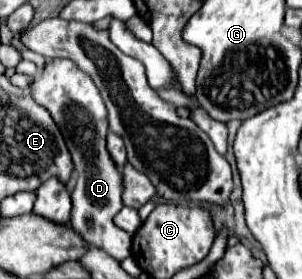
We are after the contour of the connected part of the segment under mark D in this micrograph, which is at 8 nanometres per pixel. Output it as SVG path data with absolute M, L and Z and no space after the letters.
M53 59L45 65L43 75L39 75L31 85L31 95L41 103L61 129L69 153L75 165L75 193L73 193L73 213L71 227L83 235L83 239L93 241L95 247L103 249L117 261L131 255L131 235L119 229L113 219L121 211L121 169L113 163L107 151L107 107L91 81L77 65L69 59Z

